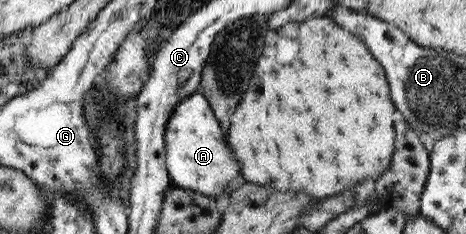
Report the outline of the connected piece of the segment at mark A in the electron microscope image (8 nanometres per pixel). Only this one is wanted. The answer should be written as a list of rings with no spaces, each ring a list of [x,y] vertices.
[[[202,93],[186,96],[172,109],[164,127],[164,156],[169,182],[175,187],[196,191],[213,199],[236,190],[232,184],[240,175],[238,160]]]

